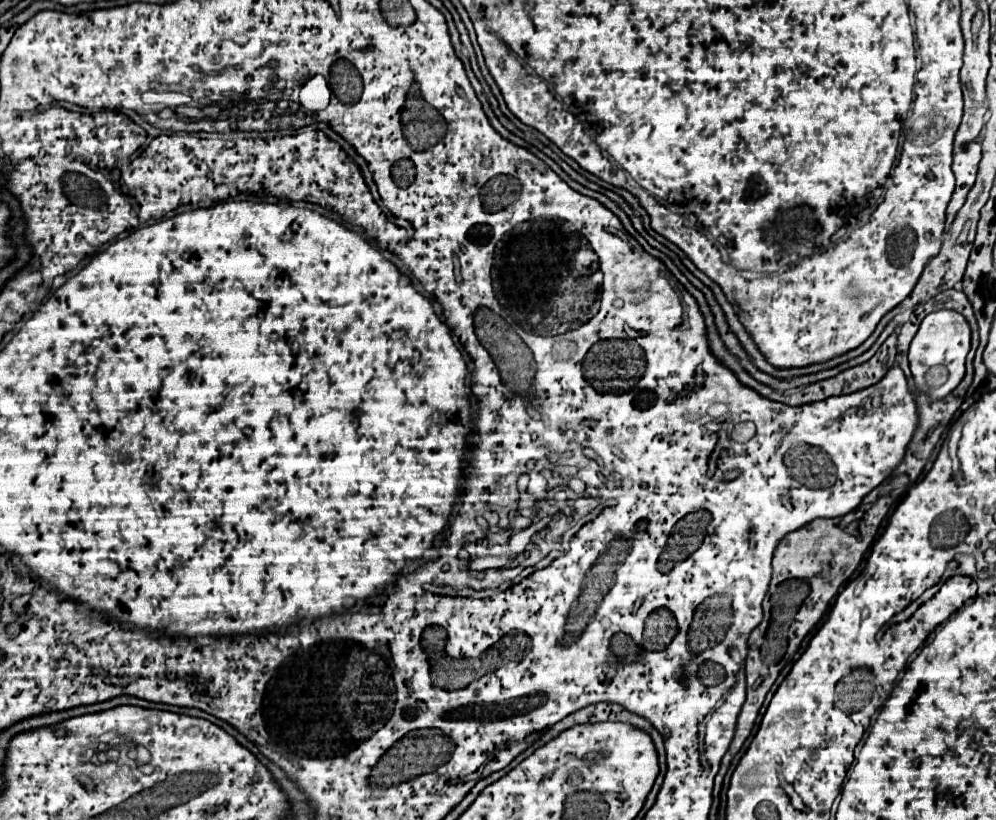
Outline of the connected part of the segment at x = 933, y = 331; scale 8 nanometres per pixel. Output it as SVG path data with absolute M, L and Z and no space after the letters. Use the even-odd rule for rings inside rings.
M940 309L940 311L934 311L934 313L926 315L918 333L914 335L914 339L910 343L910 351L908 351L910 369L912 369L912 375L914 375L914 381L916 381L918 389L928 393L934 399L942 399L950 391L954 391L954 387L962 381L962 375L966 371L964 363L966 363L968 351L970 351L970 325L968 325L964 315L960 315L956 311L950 311L950 309ZM934 365L946 365L948 371L950 371L950 377L942 387L930 389L924 381L924 375Z

